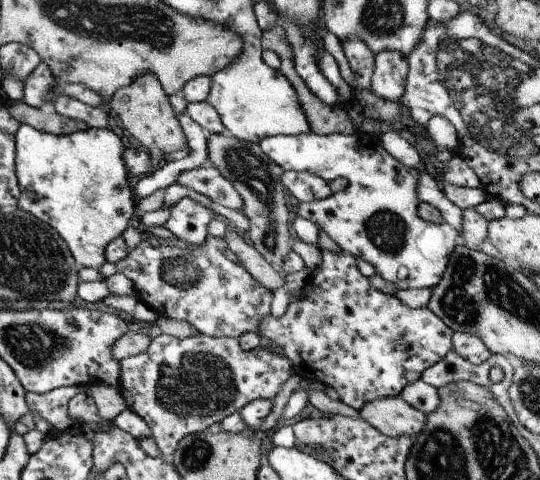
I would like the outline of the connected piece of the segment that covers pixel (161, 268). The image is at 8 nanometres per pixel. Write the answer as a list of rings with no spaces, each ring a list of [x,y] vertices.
[[[208,233],[205,235],[205,240],[201,246],[189,247],[186,249],[177,248],[174,246],[160,246],[158,248],[154,248],[148,244],[147,240],[144,240],[143,236],[143,240],[140,240],[140,243],[129,250],[126,257],[120,261],[117,261],[115,265],[116,269],[132,282],[135,296],[144,305],[147,305],[152,311],[155,311],[158,316],[166,316],[178,321],[187,321],[190,325],[193,325],[193,328],[196,328],[200,334],[204,334],[205,336],[216,336],[217,338],[238,338],[247,331],[256,333],[258,324],[261,323],[261,319],[270,314],[271,291],[267,290],[265,287],[262,287],[256,280],[253,279],[253,277],[250,277],[250,274],[242,266],[240,266],[240,264],[229,260],[225,256],[225,251],[226,241],[224,241],[224,238],[216,237]]]

